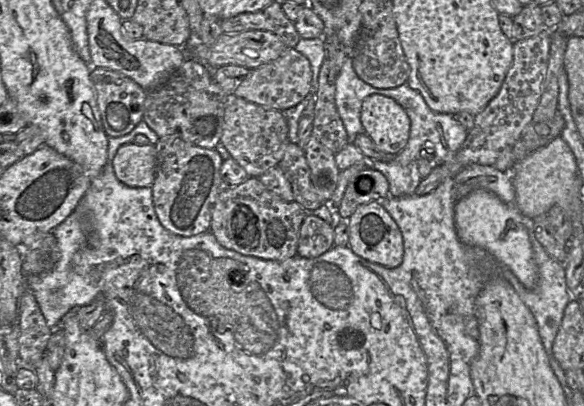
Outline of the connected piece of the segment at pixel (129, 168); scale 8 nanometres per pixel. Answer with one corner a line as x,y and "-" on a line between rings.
151,143
121,145
112,161
117,179
129,187
151,187
156,176
156,148

